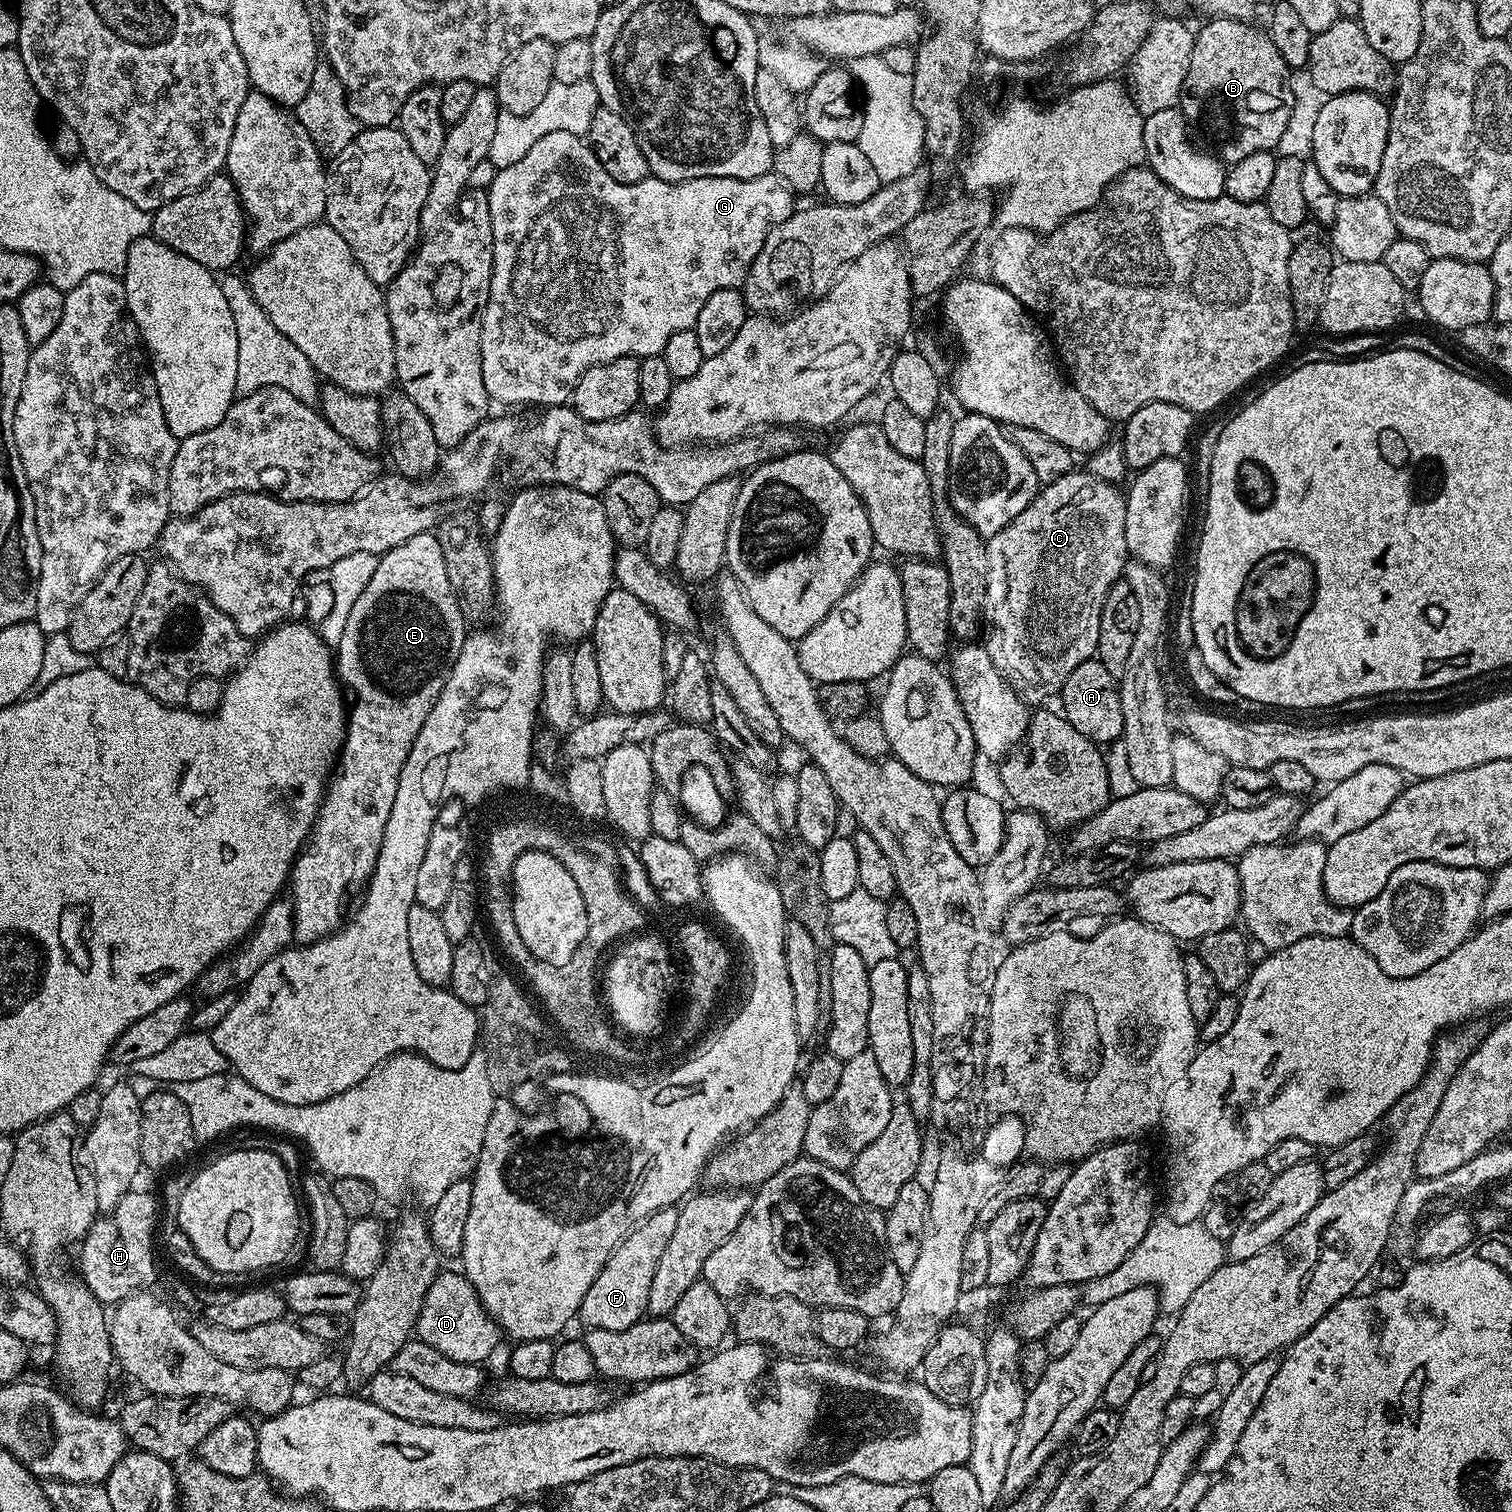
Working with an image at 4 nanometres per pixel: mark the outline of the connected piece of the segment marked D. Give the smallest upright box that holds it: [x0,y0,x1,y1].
[414,1270,502,1365]

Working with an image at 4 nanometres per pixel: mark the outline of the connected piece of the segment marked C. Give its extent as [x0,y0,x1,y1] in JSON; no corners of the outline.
[982,470,1130,701]

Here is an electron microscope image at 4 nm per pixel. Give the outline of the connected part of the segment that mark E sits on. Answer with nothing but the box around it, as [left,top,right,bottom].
[290,531,466,946]

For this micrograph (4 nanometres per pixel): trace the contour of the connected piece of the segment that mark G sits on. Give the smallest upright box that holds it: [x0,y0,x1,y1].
[480,130,794,406]

